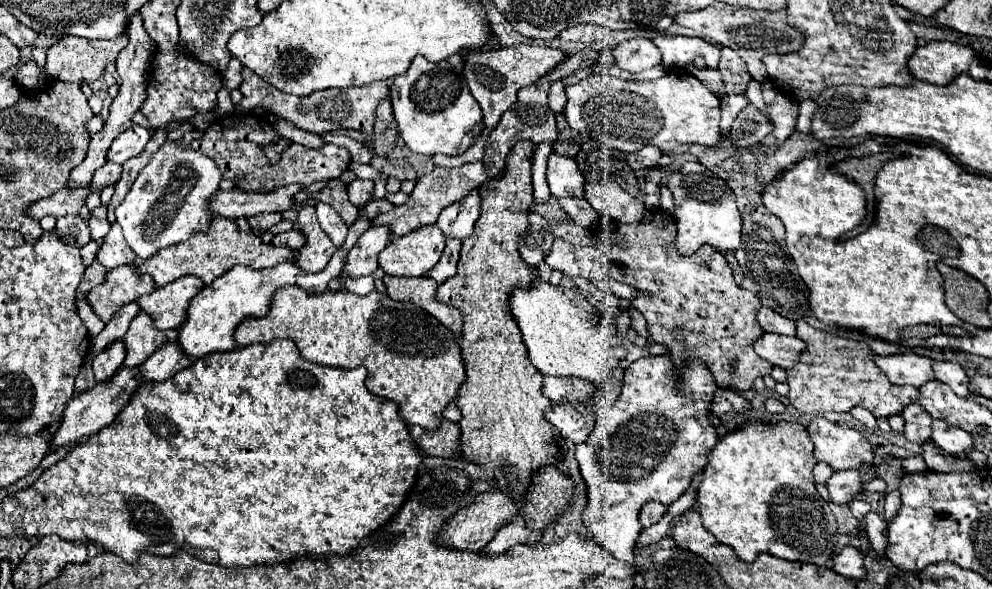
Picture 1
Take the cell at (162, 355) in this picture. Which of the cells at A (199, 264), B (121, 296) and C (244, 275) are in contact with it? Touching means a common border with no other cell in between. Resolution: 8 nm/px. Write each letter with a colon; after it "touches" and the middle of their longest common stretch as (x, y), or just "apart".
A: apart
B: apart
C: touches (183, 352)

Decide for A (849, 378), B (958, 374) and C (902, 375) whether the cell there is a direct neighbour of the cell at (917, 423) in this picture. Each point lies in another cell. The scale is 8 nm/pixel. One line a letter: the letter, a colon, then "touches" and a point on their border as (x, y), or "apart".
A: touches (904, 407)
B: apart
C: apart

